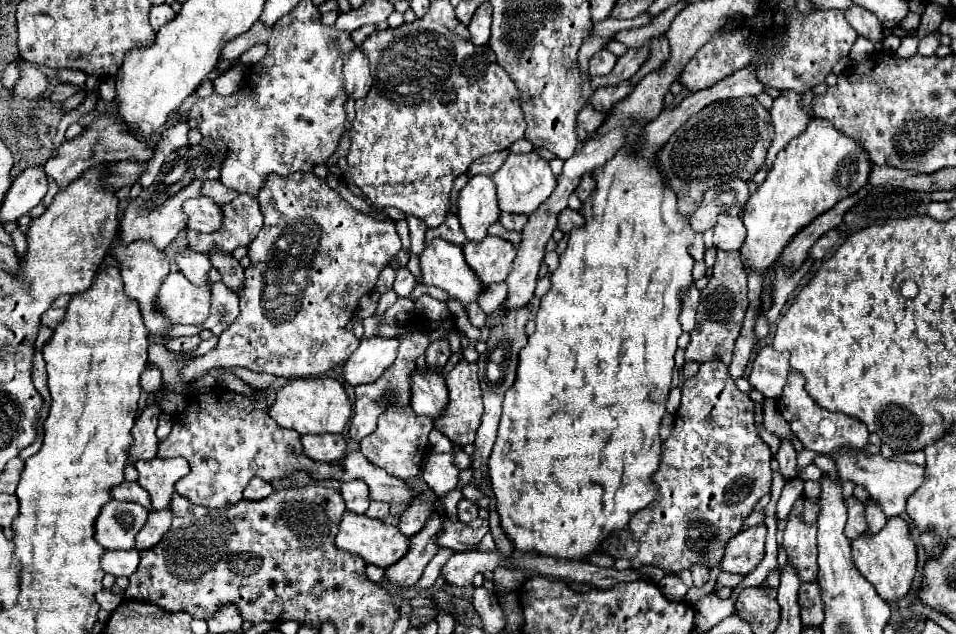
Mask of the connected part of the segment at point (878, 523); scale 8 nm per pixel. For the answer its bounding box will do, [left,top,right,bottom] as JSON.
[865,499,887,533]

